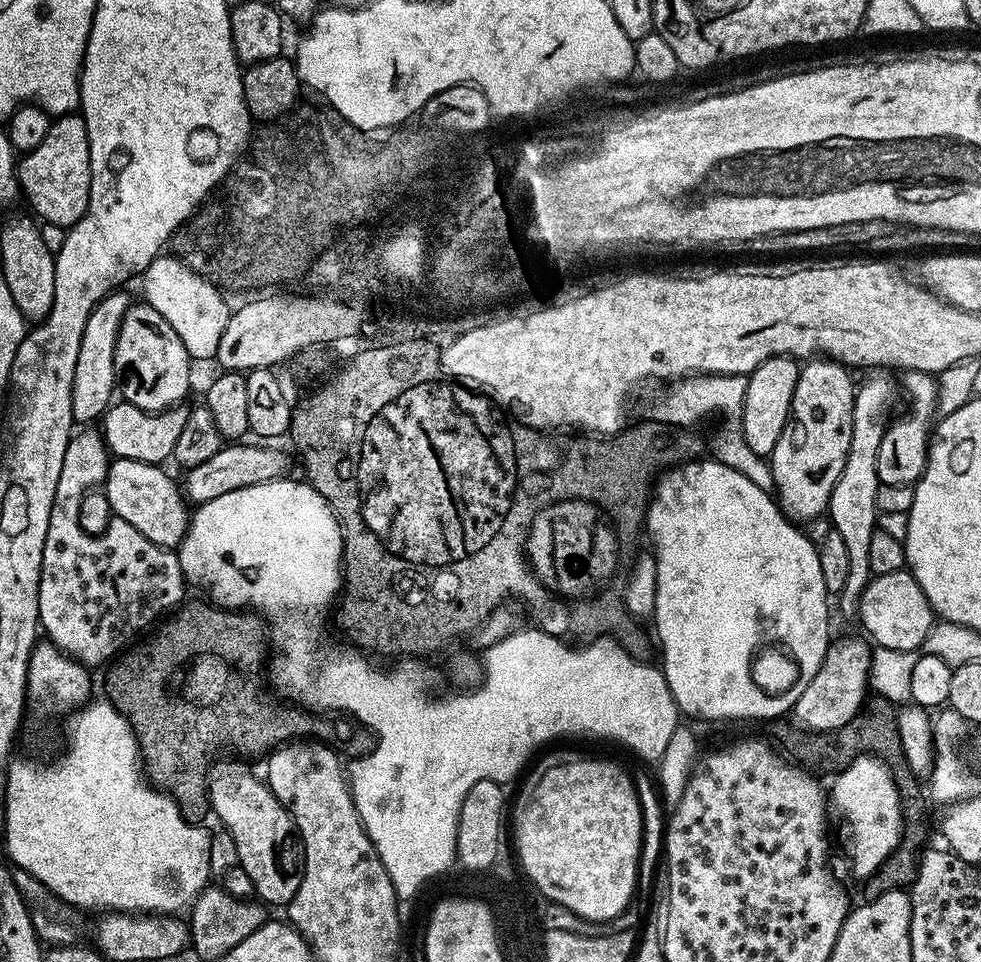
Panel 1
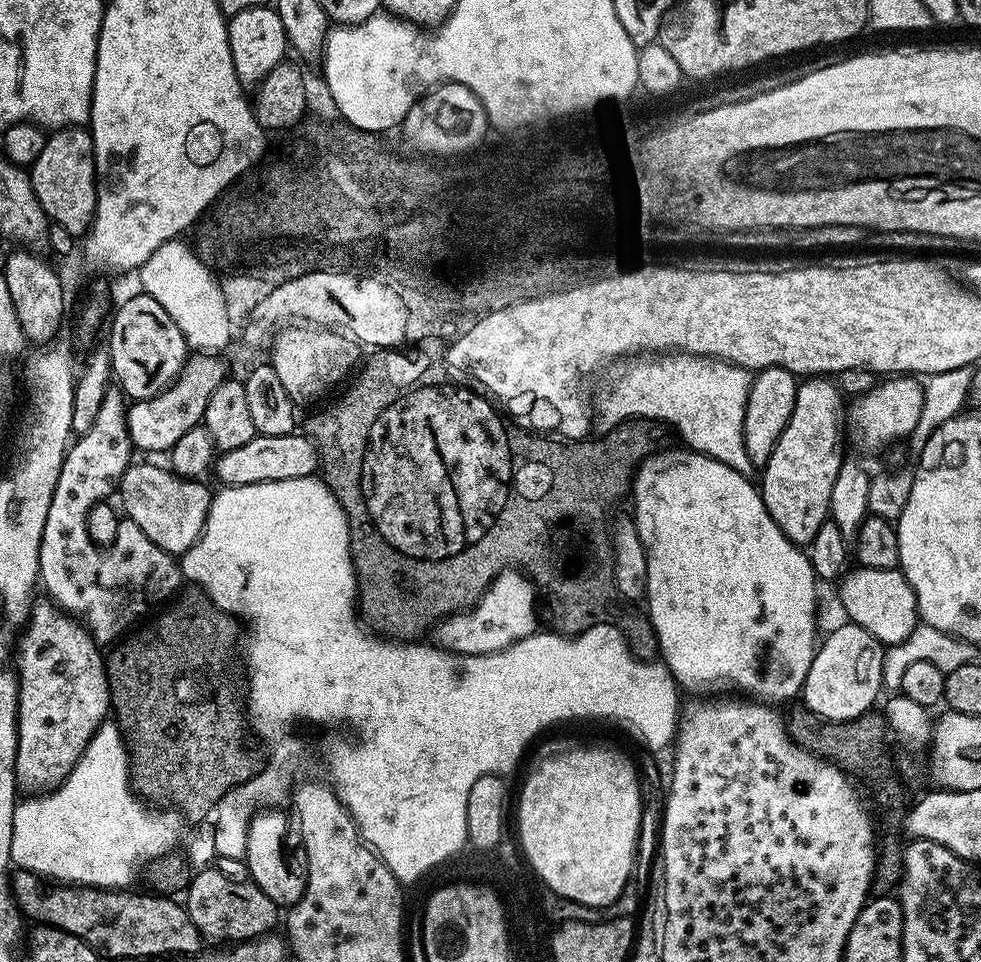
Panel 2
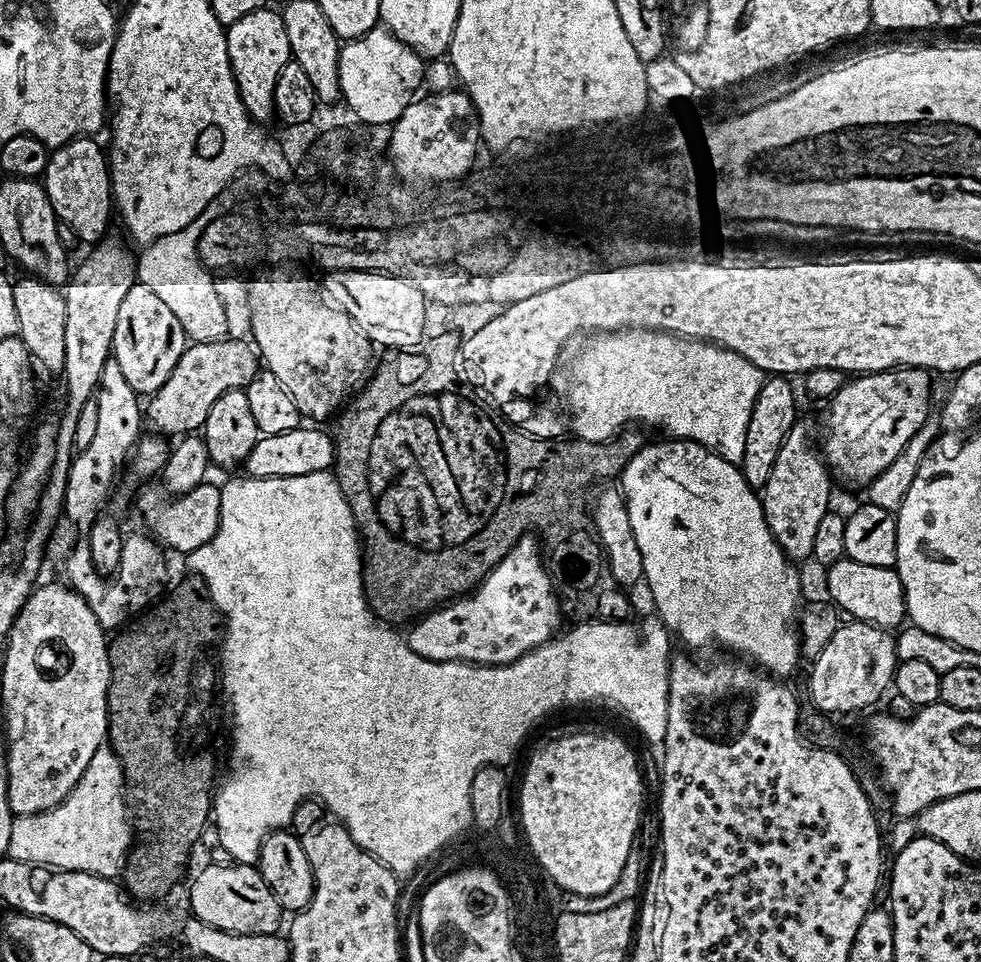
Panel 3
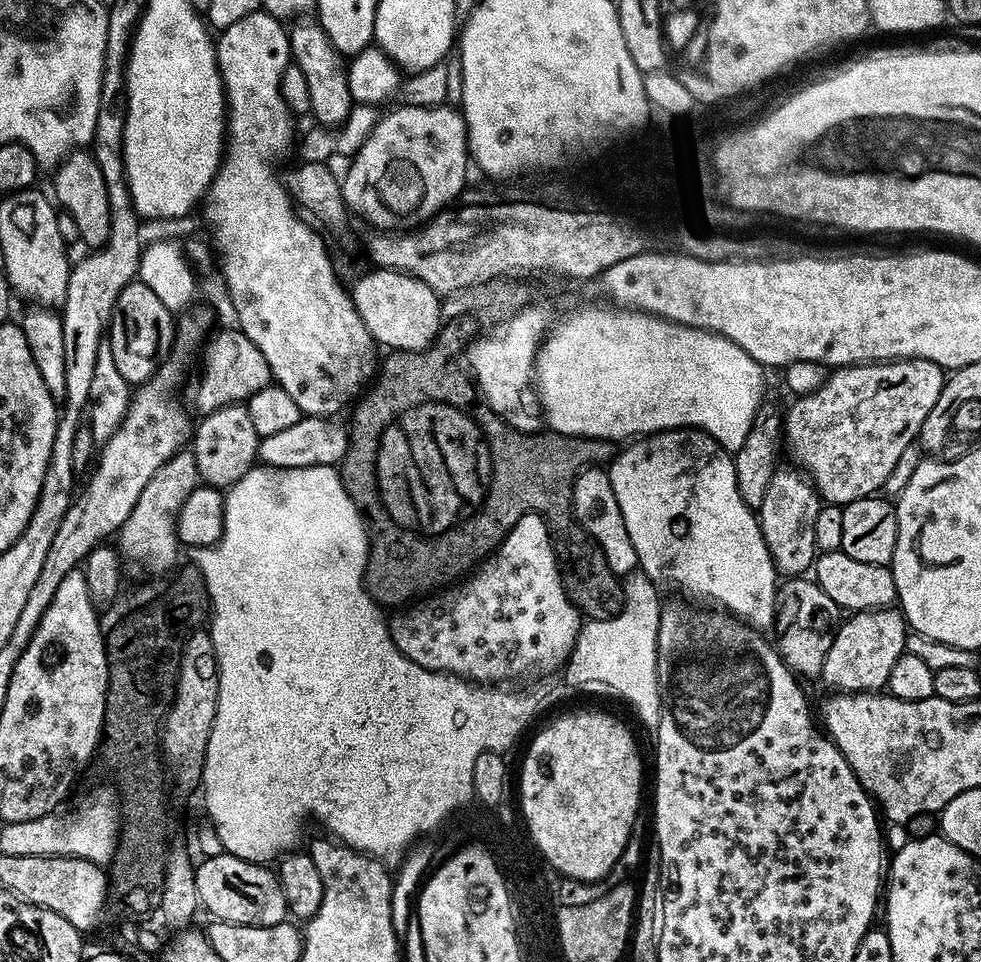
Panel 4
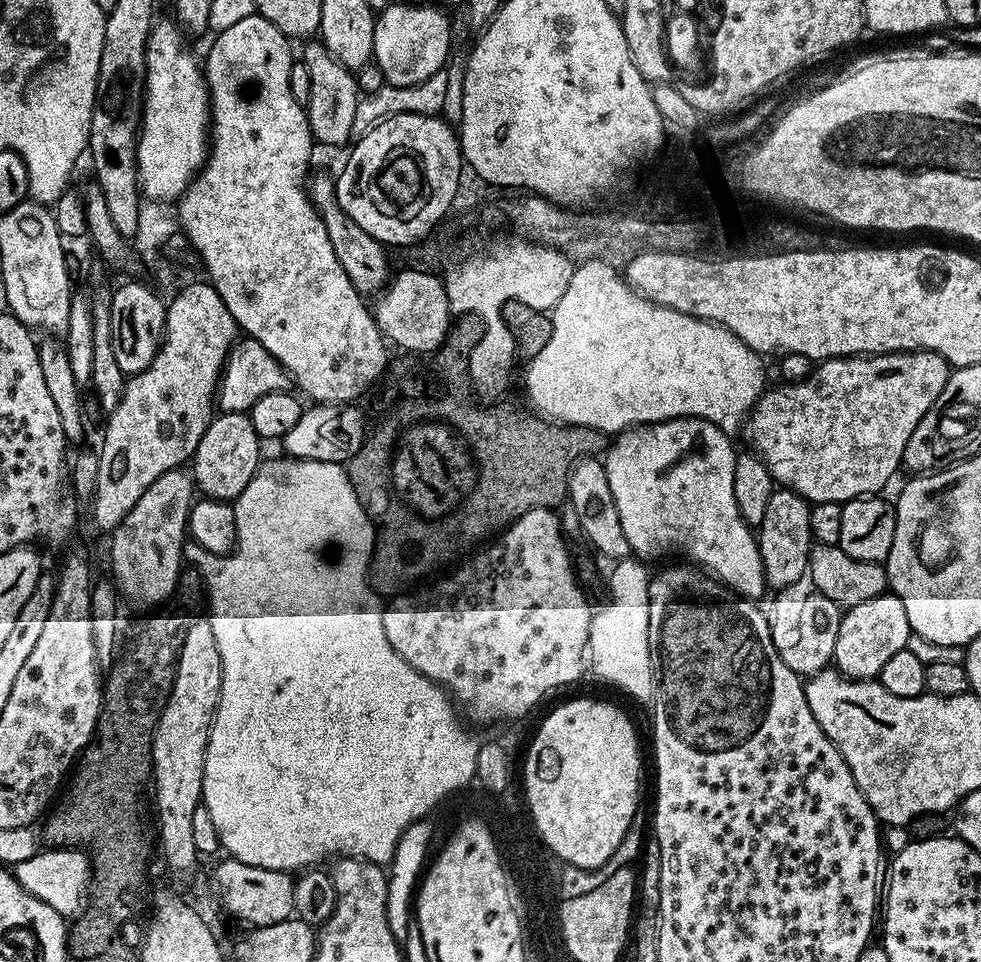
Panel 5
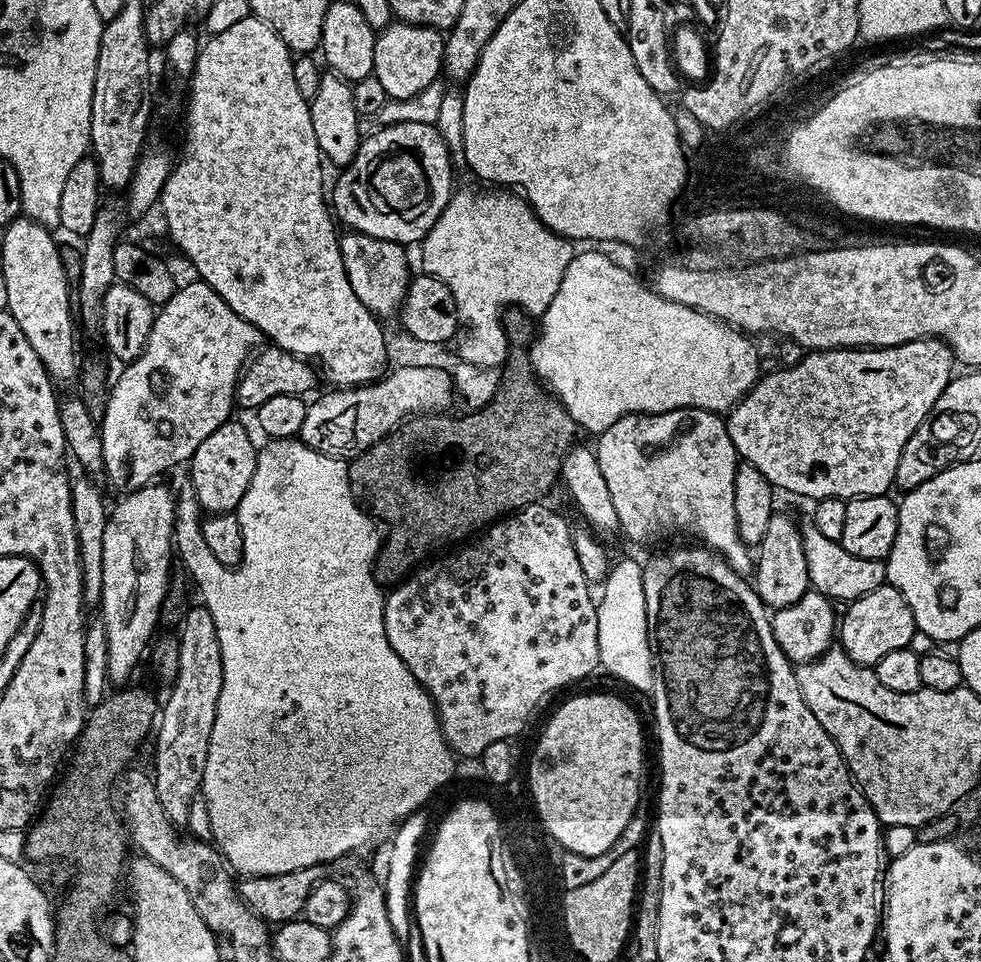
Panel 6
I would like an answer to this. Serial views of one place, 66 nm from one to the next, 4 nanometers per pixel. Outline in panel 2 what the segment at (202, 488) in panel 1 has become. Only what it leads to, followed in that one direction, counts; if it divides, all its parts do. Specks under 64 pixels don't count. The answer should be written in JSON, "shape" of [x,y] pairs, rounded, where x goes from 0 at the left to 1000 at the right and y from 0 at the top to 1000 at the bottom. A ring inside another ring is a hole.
{"shape":[[[262,451],[251,464],[243,464],[219,475],[218,488],[225,504],[242,507],[252,503],[268,503],[270,499],[295,499],[317,495],[323,490],[324,475],[321,460],[313,452],[266,453]]]}

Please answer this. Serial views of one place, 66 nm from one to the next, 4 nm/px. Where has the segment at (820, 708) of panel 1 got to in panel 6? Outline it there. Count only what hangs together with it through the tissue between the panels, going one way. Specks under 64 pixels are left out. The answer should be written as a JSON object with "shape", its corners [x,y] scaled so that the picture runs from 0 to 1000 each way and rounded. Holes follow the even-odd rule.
{"shape":[[[904,605],[897,607],[895,613],[879,617],[879,622],[867,625],[854,644],[854,669],[873,690],[892,692],[902,680],[927,673],[930,660],[936,656],[932,638],[919,622],[919,617]]]}

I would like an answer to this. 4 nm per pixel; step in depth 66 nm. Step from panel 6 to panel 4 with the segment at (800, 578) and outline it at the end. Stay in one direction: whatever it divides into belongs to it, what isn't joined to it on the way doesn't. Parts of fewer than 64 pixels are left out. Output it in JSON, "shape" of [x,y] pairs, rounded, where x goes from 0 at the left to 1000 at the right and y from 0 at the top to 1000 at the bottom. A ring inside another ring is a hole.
{"shape":[[[796,485],[785,497],[785,505],[781,505],[781,518],[777,518],[777,526],[773,529],[773,540],[777,559],[785,572],[785,580],[791,586],[792,596],[799,598],[800,595],[803,599],[815,601],[832,584],[834,571],[830,563],[830,542],[834,540],[838,521],[832,504],[823,494],[807,486]]]}

